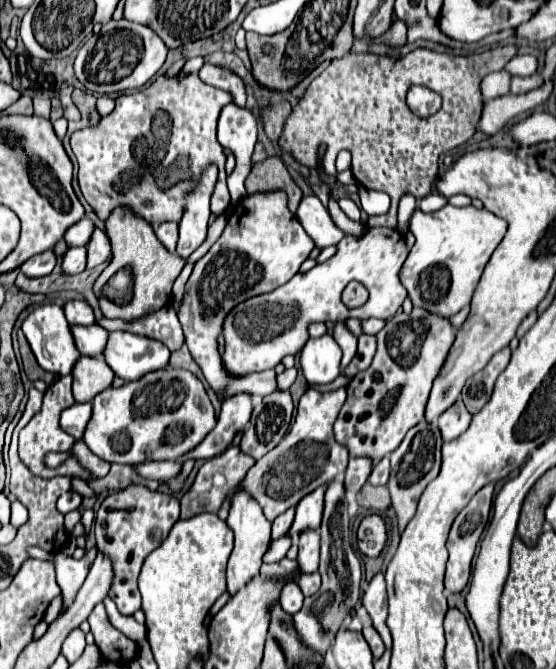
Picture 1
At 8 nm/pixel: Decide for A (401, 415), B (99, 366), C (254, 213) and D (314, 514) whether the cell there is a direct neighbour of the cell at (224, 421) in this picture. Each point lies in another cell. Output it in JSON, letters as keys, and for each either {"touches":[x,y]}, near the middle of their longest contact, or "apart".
{"A":"apart","B":"apart","C":{"touches":[241,392]},"D":"apart"}

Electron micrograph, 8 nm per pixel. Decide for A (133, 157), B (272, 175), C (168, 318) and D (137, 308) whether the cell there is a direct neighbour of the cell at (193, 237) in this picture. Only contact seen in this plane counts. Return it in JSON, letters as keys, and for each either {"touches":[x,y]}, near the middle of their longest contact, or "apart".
{"A":{"touches":[197,185]},"B":"apart","C":"apart","D":{"touches":[180,256]}}

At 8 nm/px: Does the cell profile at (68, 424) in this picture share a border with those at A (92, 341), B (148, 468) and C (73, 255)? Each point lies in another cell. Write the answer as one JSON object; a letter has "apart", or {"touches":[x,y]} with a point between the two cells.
{"A":"apart","B":"apart","C":"apart"}

